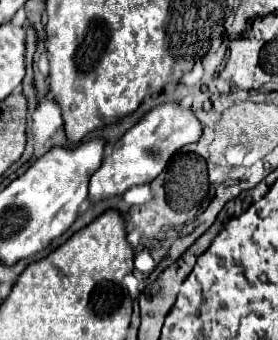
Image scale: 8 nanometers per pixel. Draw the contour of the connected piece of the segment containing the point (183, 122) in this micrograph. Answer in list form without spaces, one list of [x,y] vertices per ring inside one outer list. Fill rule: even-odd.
[[[163,102],[161,106],[147,112],[131,130],[125,132],[121,140],[115,142],[111,156],[107,156],[101,168],[91,176],[89,198],[97,202],[115,194],[123,194],[131,186],[151,182],[167,168],[167,162],[177,150],[197,142],[201,134],[203,134],[203,124],[191,112],[191,108],[185,108],[179,102]]]

